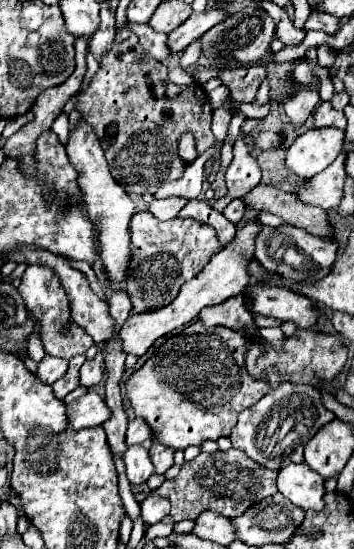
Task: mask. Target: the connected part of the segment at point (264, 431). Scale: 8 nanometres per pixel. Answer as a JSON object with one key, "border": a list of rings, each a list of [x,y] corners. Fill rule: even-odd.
{"border":[[[280,384],[258,404],[238,416],[238,424],[232,428],[230,440],[234,448],[244,450],[252,460],[268,466],[270,470],[280,470],[288,464],[302,464],[308,440],[334,418],[334,412],[322,404],[322,394],[314,386]]]}

